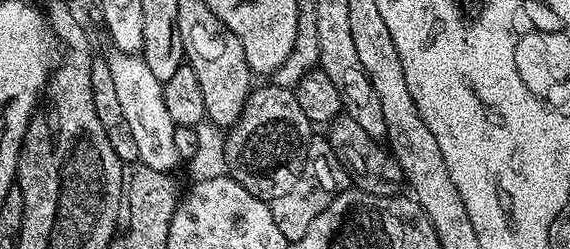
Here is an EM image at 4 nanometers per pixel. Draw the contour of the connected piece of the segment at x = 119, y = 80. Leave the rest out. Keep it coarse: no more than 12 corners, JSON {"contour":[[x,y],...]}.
{"contour":[[143,56],[106,57],[134,134],[155,173],[182,161],[164,86]]}

